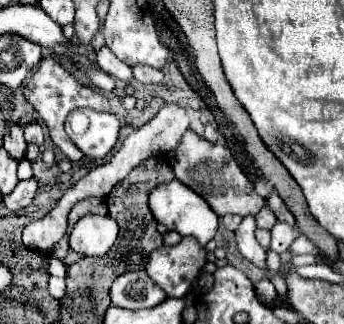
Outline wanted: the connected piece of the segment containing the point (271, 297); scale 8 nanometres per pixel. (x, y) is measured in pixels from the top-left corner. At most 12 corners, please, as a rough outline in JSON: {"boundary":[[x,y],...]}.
{"boundary":[[268,279],[255,284],[258,296],[268,304],[278,296]]}

